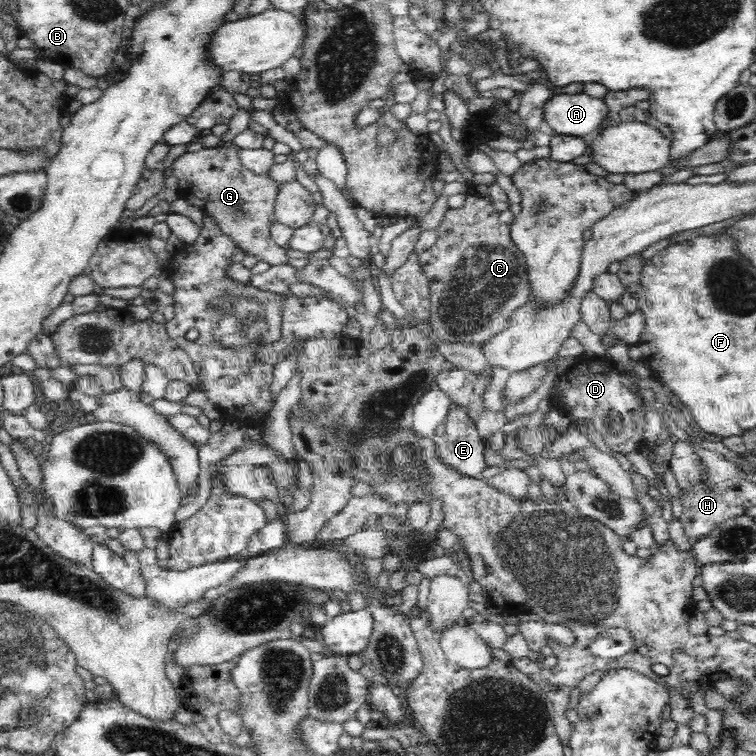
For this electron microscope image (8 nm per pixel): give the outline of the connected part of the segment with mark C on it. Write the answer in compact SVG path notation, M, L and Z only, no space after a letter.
M471 185L464 192L464 204L460 208L449 208L440 224L433 229L436 242L432 249L418 257L425 276L431 283L431 326L433 336L444 342L458 342L480 346L505 327L514 310L531 298L530 283L525 257L514 245L510 226L500 222L500 211L492 205L492 197L482 196Z

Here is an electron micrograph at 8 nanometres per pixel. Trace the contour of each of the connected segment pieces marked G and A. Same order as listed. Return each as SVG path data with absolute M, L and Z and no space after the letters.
M231 144L202 147L196 152L181 152L172 162L172 176L178 180L179 196L200 209L221 234L232 239L236 249L272 266L288 263L286 249L271 238L273 204L277 182L269 175L256 174L239 159L238 148Z
M557 93L544 104L544 128L553 130L555 134L573 137L590 137L603 127L608 116L608 106L604 99L592 98L587 94Z

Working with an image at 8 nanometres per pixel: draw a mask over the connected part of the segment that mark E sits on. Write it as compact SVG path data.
M451 406L445 421L445 432L431 439L437 461L456 474L485 478L483 472L490 468L488 455L484 455L486 440L478 434L474 421L461 408Z

